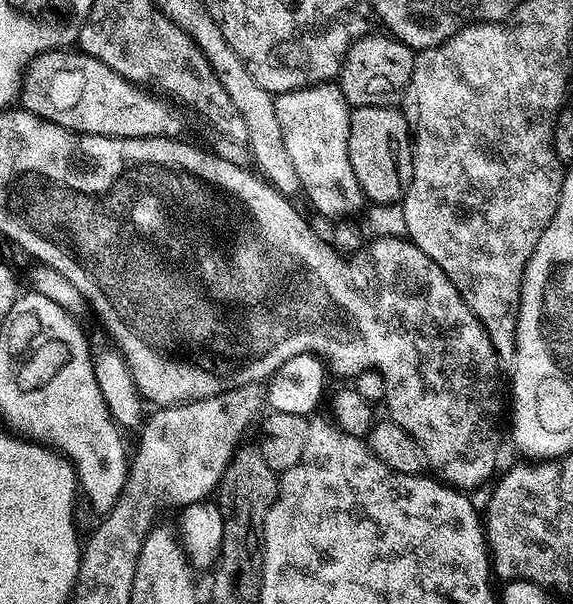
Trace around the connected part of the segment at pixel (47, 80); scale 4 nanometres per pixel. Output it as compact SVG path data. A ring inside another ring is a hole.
M79 49L39 55L24 74L19 102L23 110L82 135L115 139L163 139L180 135L180 119L163 98L123 79L114 69Z

